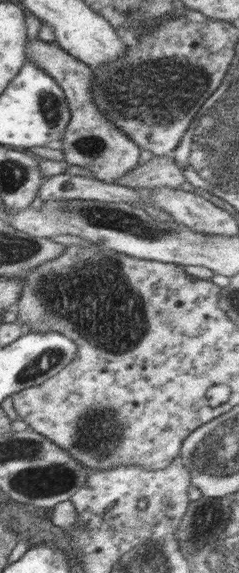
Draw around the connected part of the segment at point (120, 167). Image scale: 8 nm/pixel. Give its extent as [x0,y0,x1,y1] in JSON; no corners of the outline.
[26,39,140,183]

